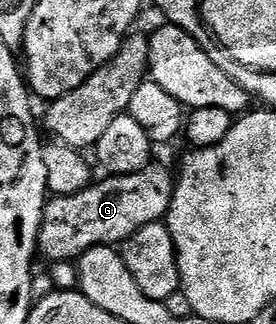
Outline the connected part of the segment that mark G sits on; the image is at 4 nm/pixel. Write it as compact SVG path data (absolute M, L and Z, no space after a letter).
M153 162L142 170L134 170L134 174L105 175L100 179L73 196L52 196L44 205L38 252L48 262L76 262L92 248L123 245L142 226L159 224L167 217L176 181L173 169L171 172L166 165Z

